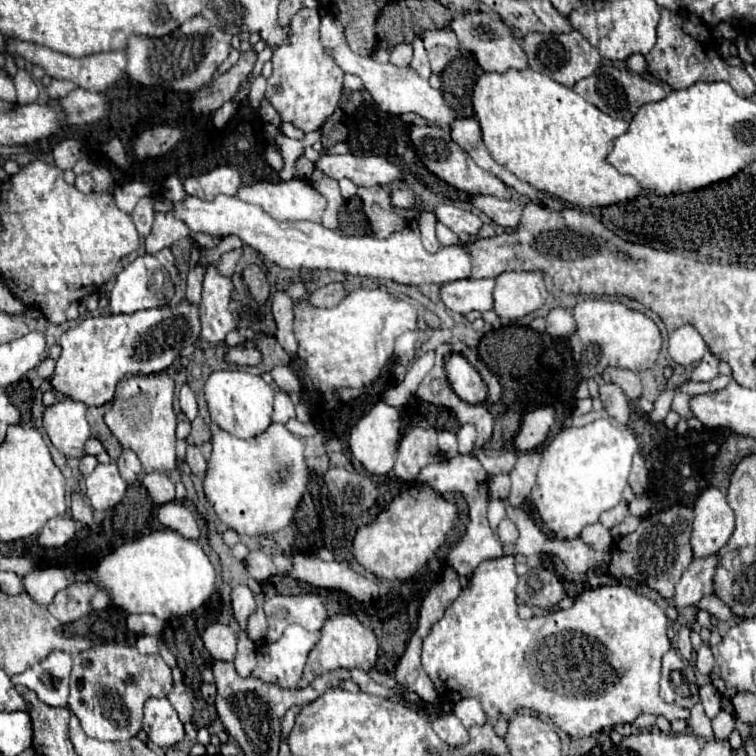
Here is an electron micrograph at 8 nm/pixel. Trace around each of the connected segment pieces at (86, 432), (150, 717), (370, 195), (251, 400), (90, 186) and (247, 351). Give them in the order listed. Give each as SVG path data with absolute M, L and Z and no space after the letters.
M62 397L44 411L44 429L52 445L66 457L80 459L84 455L84 443L90 439L90 425L86 421L86 405Z
M168 699L146 701L142 729L158 747L172 747L184 739L184 727Z
M374 185L370 189L358 187L358 197L364 203L364 211L368 215L368 221L372 225L372 231L376 237L390 237L396 231L402 231L410 223L396 213L396 207L392 205L390 191L382 185Z
M238 369L216 371L208 377L208 381L204 385L204 397L206 397L208 409L210 409L212 421L234 437L250 439L250 437L266 431L268 425L272 423L270 417L272 417L274 391L260 375L238 371Z
M82 173L76 177L76 189L82 193L92 193L94 191L94 179L88 173Z
M232 347L226 359L236 365L256 365L256 347Z

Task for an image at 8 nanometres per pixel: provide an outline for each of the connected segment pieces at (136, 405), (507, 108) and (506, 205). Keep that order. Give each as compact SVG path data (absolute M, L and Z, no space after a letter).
M166 373L154 375L134 375L118 383L112 409L104 415L106 425L122 443L122 447L132 449L144 471L172 471L176 463L176 427L177 415L174 413L174 381Z
M510 69L510 73L480 73L474 85L472 105L482 127L482 139L492 159L538 191L558 197L580 209L610 207L646 193L634 177L618 173L606 161L608 153L614 147L614 141L628 131L628 123L622 119L612 119L572 89L558 85L554 79L532 69L524 69L522 73L516 69Z
M474 195L472 203L486 213L496 225L504 229L516 229L522 217L522 207L516 201L500 201L490 195Z

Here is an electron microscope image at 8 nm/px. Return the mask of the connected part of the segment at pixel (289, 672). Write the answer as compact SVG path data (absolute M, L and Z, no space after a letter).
M290 625L278 641L260 645L252 675L278 685L298 685L306 657L316 641L318 633L306 631L300 625Z

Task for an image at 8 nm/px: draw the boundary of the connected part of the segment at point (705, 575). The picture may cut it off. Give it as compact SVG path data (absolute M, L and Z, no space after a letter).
M718 555L694 559L676 585L674 605L676 607L690 607L690 605L696 605L704 595L712 593L716 567L718 567Z

